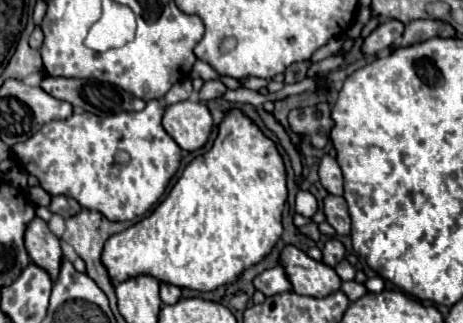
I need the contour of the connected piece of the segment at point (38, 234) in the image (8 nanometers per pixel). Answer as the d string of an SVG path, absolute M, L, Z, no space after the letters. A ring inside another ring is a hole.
M35 218L27 232L25 232L25 248L31 256L31 262L43 268L49 278L55 282L61 270L61 240L47 228L47 222L41 218Z

